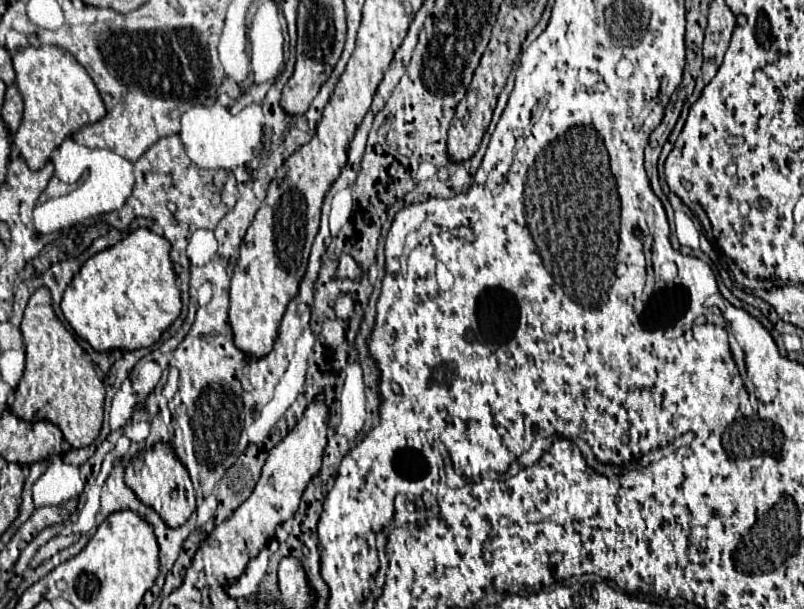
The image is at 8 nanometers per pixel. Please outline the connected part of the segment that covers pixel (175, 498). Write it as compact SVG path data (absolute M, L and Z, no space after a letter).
M157 443L153 449L139 455L143 457L131 461L131 465L125 469L125 485L133 489L141 503L155 509L167 527L181 527L195 511L195 491L187 469L177 461L177 457L173 457L173 449L169 449L167 443Z

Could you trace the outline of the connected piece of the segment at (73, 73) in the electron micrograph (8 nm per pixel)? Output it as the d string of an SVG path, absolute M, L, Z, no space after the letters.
M53 45L21 49L13 53L13 67L17 73L17 87L25 101L23 121L13 135L13 143L21 151L29 169L39 171L65 137L75 135L83 125L97 123L105 117L107 109L85 67L65 49Z

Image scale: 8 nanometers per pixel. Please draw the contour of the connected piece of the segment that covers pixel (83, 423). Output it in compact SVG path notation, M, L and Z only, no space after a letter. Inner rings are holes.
M41 287L31 295L21 321L21 333L25 341L27 363L13 395L11 411L23 421L33 421L35 417L47 419L61 429L71 447L89 447L101 431L105 387L97 377L91 357L57 319L47 287Z

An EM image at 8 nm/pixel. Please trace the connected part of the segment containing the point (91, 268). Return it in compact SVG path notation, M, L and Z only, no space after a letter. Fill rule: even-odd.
M137 229L117 245L93 255L63 293L61 311L67 323L97 353L155 345L181 313L181 291L169 253L171 243L165 237Z

